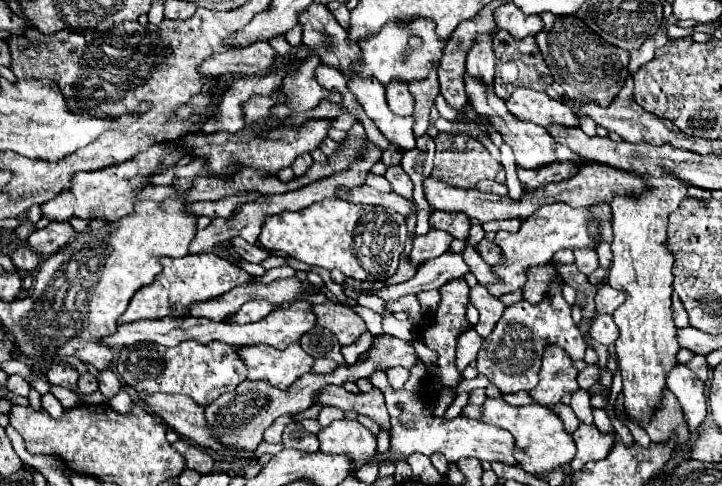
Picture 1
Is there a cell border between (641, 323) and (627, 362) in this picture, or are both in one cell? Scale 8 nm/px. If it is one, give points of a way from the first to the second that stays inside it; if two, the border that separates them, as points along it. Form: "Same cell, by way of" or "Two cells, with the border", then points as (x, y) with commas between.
Same cell, by way of (637, 343)

